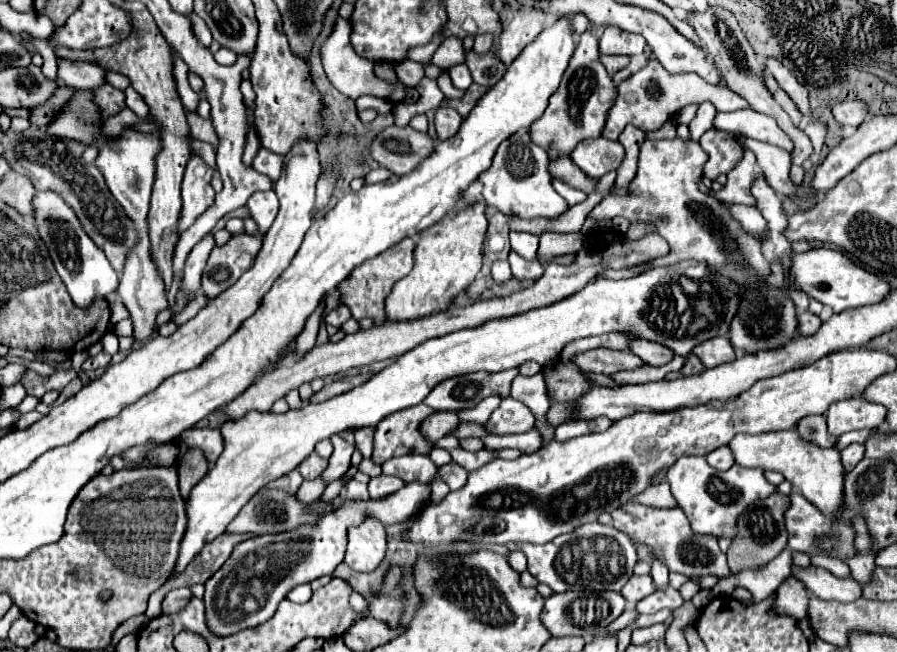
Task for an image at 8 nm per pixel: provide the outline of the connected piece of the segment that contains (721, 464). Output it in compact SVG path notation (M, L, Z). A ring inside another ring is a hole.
M720 447L718 451L712 451L710 455L706 455L706 459L714 469L722 469L722 471L728 471L736 463L730 447Z

